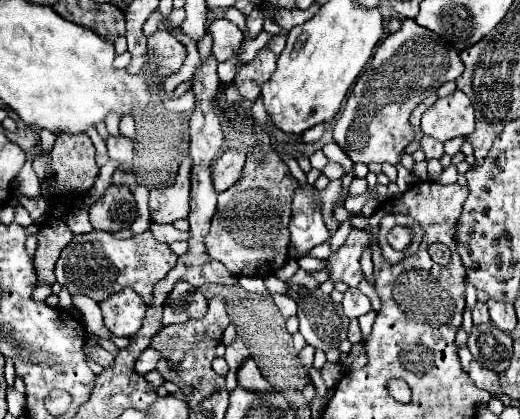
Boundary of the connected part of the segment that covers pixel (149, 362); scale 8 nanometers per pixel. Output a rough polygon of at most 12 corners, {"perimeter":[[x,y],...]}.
{"perimeter":[[148,348],[134,370],[146,374],[156,368],[160,354]]}

